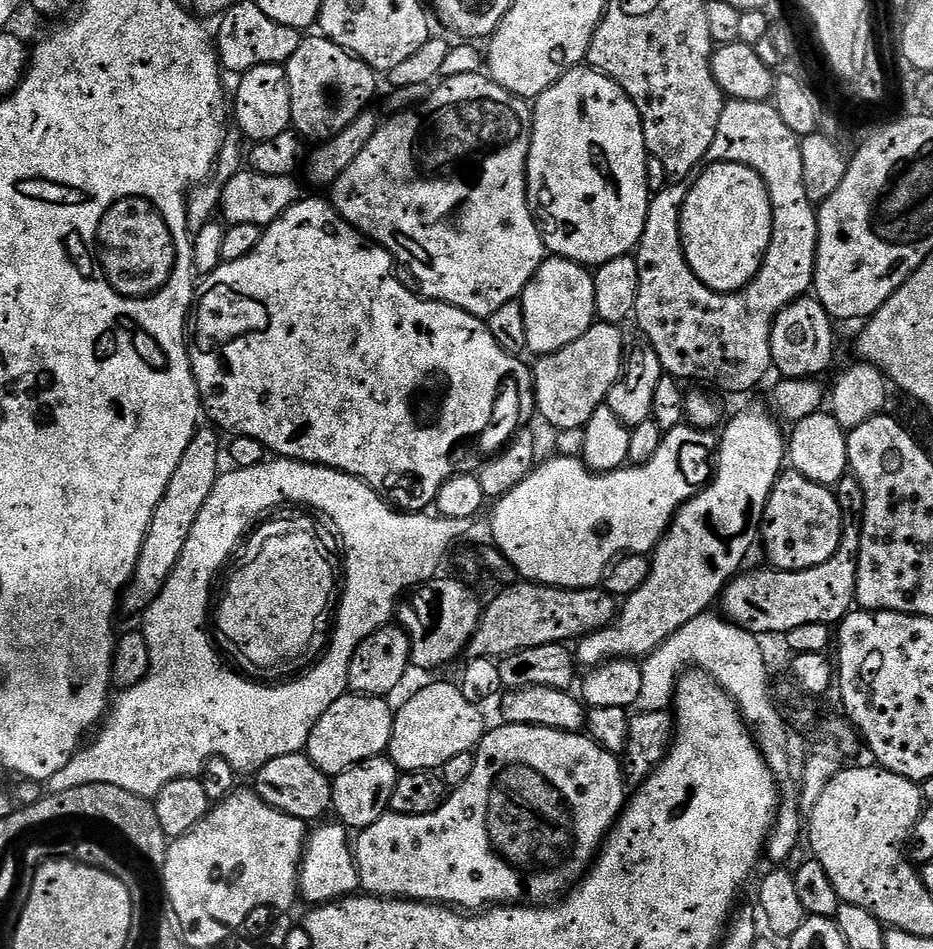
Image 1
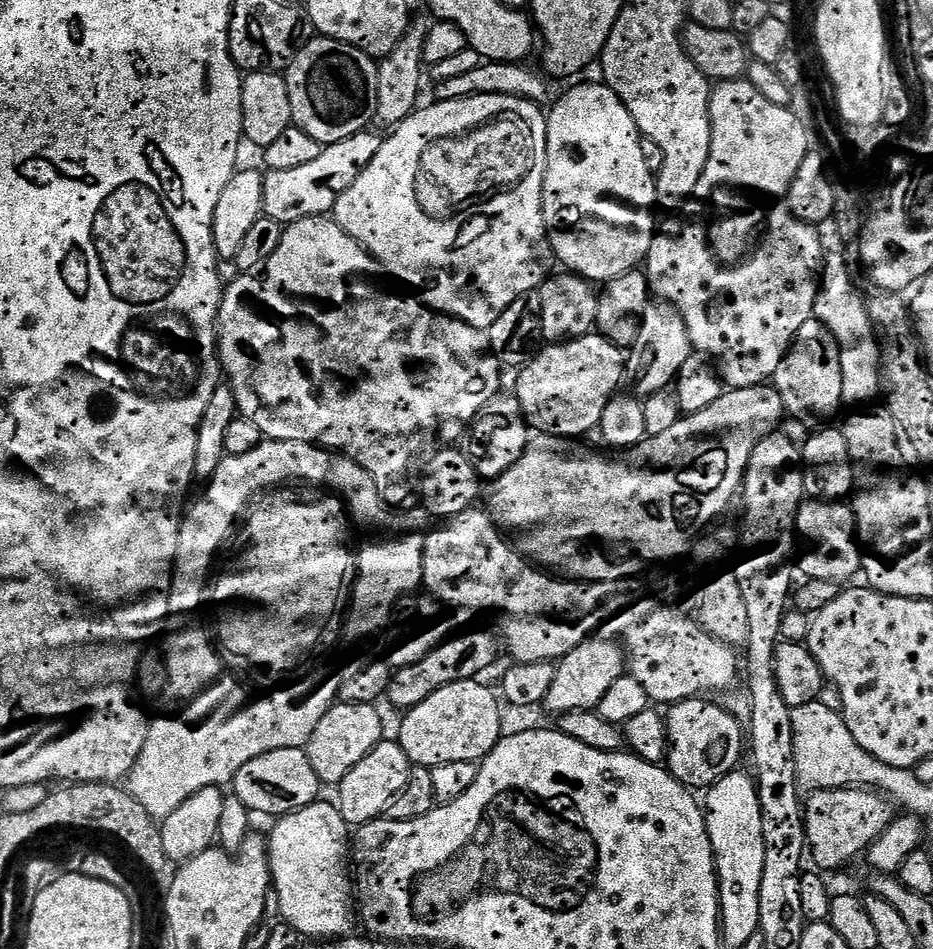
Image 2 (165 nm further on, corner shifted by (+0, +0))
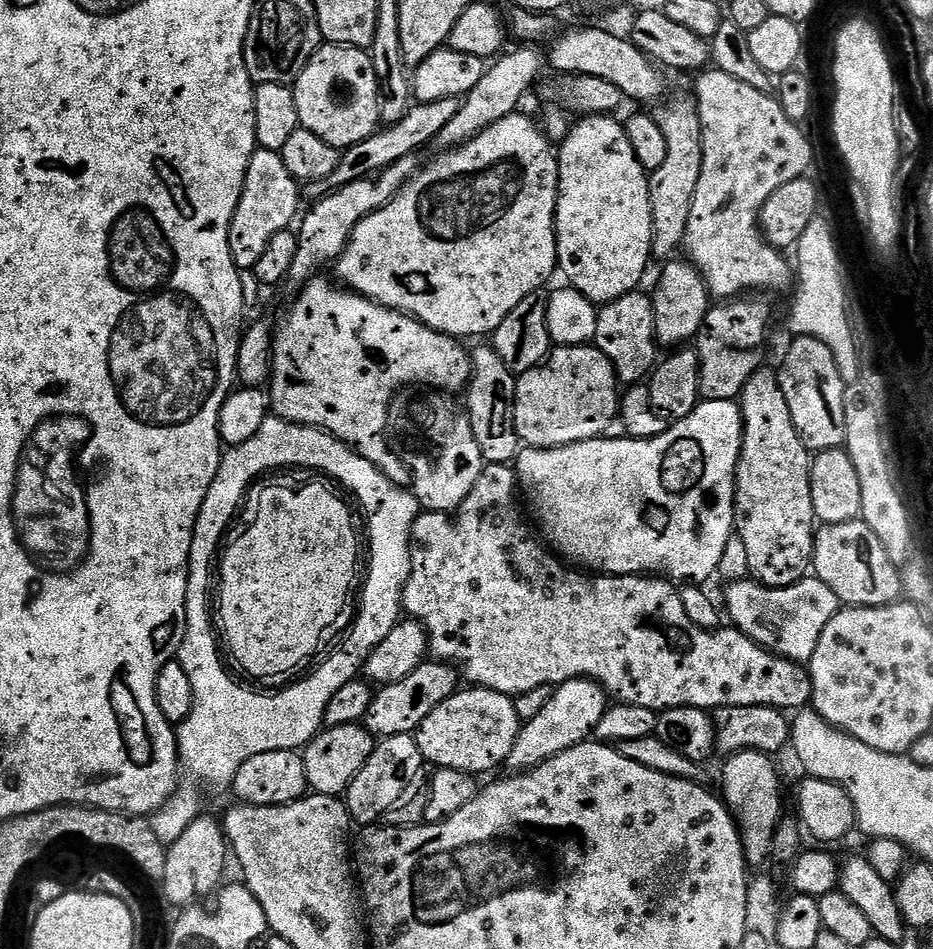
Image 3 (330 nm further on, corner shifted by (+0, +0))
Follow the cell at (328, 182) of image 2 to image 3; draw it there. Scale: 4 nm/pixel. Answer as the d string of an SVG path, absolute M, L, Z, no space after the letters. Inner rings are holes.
M451 96L442 98L438 102L413 103L397 124L389 124L370 138L346 149L341 155L340 164L334 170L334 174L330 174L324 180L311 181L306 188L307 195L309 192L312 198L327 196L331 189L341 188L350 182L358 182L367 176L374 176L386 166L398 162L398 158L406 158L419 153L421 151L419 148L423 144L431 145L435 141L436 135L442 130L442 126L446 126L446 122L450 122L450 118L454 118L454 114L458 114L460 101L461 97Z

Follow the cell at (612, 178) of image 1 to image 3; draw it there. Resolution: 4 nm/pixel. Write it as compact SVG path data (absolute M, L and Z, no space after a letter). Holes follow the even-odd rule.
M585 115L571 125L568 137L559 145L560 189L556 199L556 258L559 271L569 285L597 306L603 306L641 287L640 279L652 254L652 211L649 173L639 164L625 125L611 115Z

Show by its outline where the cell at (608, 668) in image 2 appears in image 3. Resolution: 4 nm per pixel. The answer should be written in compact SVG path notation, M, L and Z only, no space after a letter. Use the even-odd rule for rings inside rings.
M581 678L555 685L550 702L542 706L542 711L534 714L534 718L523 721L514 742L514 750L510 750L508 755L507 767L512 767L509 769L513 773L528 772L542 762L554 758L554 754L562 754L562 750L570 750L585 743L595 733L598 721L609 707L604 689L593 680Z

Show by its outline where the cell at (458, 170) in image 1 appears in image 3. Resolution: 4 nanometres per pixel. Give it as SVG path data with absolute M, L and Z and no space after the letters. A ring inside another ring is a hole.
M513 114L502 118L502 122L494 122L486 130L482 130L472 140L467 140L459 148L449 148L441 151L432 161L425 163L420 171L402 186L402 190L386 206L374 210L358 226L354 226L354 234L346 246L346 250L335 261L334 269L340 275L339 283L343 287L357 292L358 295L373 300L375 304L381 304L392 308L395 312L404 312L407 316L413 316L415 320L421 320L426 326L430 326L436 332L447 336L465 338L464 336L488 336L491 337L502 326L506 314L526 298L526 294L534 294L545 287L544 283L555 273L558 268L556 258L556 199L560 189L560 162L557 149L553 141L544 135L541 125L536 124L528 116Z

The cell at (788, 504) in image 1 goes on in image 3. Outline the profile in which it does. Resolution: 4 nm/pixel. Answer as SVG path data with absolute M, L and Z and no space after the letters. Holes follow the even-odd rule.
M863 519L823 525L816 534L811 571L815 579L826 582L826 586L834 590L844 606L878 608L883 604L895 604L902 596L901 569L897 561L882 550L878 534L874 534Z

